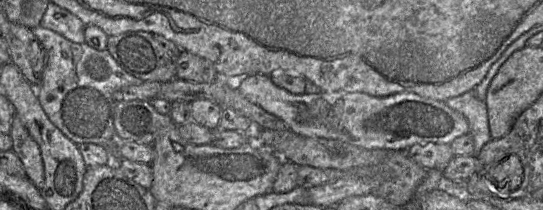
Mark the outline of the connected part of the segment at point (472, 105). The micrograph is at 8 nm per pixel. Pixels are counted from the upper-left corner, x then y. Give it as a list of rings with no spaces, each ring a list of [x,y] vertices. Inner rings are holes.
[[[473,91],[445,101],[447,106],[462,114],[470,128],[469,134],[473,137],[476,152],[487,142],[491,141],[488,126],[486,104],[476,97]]]

